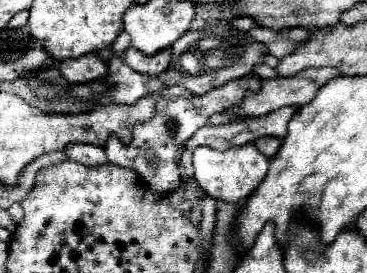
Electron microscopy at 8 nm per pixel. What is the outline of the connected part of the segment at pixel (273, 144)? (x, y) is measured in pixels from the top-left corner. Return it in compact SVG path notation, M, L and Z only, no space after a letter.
M267 136L267 138L255 140L253 144L255 144L255 146L259 148L259 152L263 152L267 158L273 158L273 156L277 154L279 146L281 146L281 140L277 140L277 138L273 138L273 136Z

